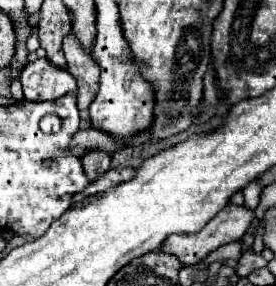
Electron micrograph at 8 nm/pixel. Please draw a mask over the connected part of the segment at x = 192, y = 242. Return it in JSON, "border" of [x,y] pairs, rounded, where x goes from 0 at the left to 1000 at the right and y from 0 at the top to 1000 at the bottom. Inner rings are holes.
{"border":[[[822,713],[779,762],[764,762],[743,797],[714,818],[627,818],[583,874],[627,881],[663,930],[714,923],[736,895],[772,881],[779,867],[873,839],[880,818],[902,804],[902,790],[924,769],[924,734],[895,720],[859,720],[859,713]]]}

